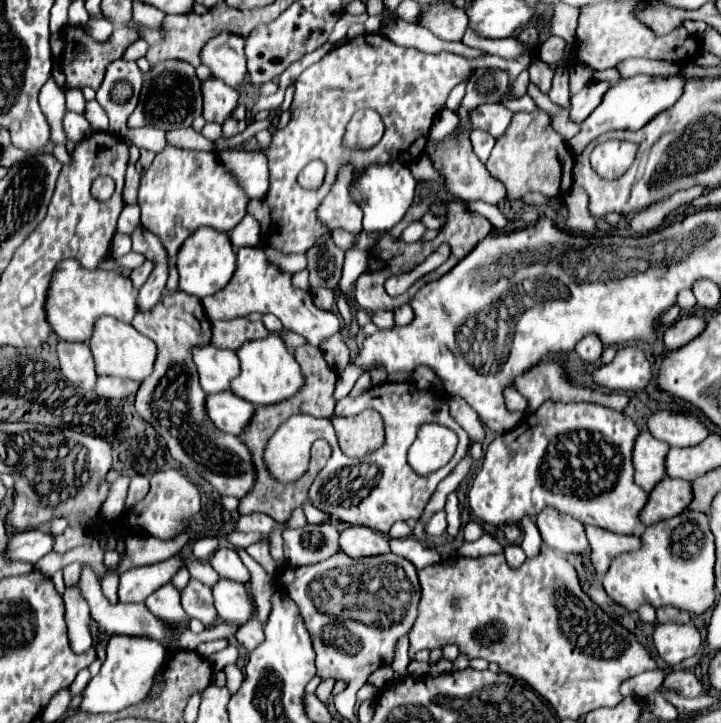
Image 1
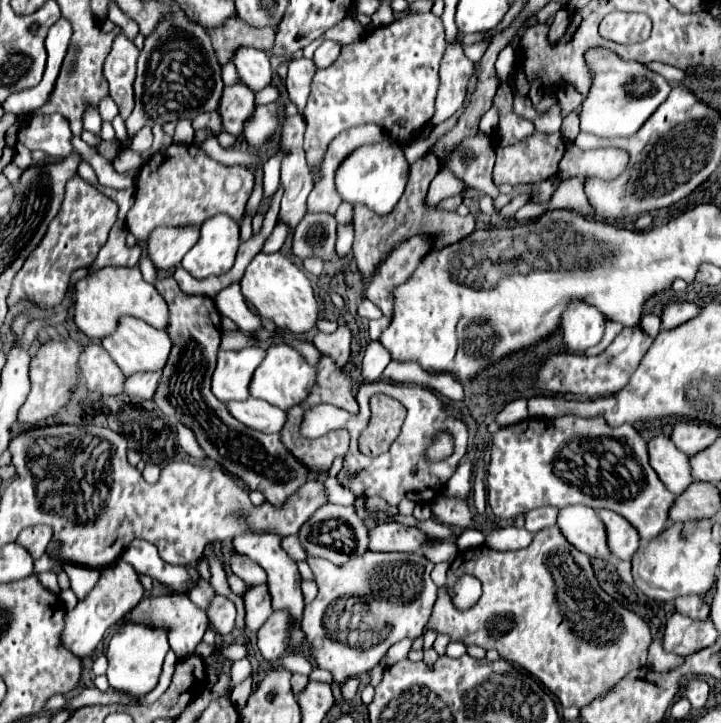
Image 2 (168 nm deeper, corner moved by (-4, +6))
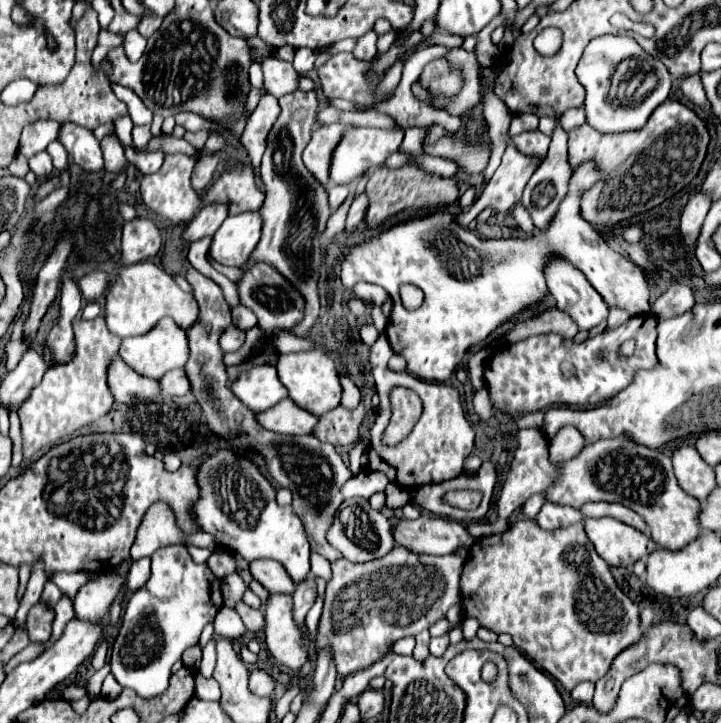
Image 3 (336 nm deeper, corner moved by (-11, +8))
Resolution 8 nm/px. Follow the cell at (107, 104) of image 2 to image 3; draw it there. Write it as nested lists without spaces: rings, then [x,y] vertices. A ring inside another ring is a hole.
[[[122,115],[118,119],[114,119],[114,129],[116,129],[116,135],[120,137],[120,143],[126,145],[126,147],[132,147],[132,137],[130,137],[130,131],[132,131],[132,121],[128,119],[128,115]]]

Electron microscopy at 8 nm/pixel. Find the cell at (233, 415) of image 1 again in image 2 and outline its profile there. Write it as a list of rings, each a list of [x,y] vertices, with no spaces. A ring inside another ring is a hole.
[[[247,399],[247,401],[233,401],[227,403],[231,415],[239,419],[243,425],[265,431],[265,433],[279,433],[281,427],[287,423],[287,413],[279,407],[273,407],[261,399]]]

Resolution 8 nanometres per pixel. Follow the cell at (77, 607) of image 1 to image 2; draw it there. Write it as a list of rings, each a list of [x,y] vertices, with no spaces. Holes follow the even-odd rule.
[[[63,563],[63,571],[69,575],[71,589],[75,591],[75,595],[79,599],[83,599],[95,587],[95,583],[99,579],[99,571],[97,569],[89,569],[89,567],[81,567],[81,565]]]

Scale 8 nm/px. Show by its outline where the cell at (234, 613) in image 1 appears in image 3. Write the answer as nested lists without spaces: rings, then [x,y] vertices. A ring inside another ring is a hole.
[[[272,593],[264,605],[264,635],[270,655],[300,671],[308,659],[308,637],[300,637],[296,625],[292,625],[292,597],[288,593]]]

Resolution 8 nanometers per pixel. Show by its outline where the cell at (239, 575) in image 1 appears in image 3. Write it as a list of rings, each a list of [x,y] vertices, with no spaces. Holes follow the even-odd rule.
[[[256,559],[256,561],[250,561],[248,569],[252,579],[262,583],[270,593],[292,593],[292,589],[296,589],[288,573],[284,573],[284,567],[276,561]]]

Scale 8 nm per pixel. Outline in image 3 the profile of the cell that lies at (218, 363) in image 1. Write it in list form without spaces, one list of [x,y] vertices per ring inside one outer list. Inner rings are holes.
[[[270,363],[254,365],[252,369],[240,373],[228,387],[248,409],[256,413],[270,409],[270,405],[276,405],[286,397],[284,387],[276,377],[276,367]]]

